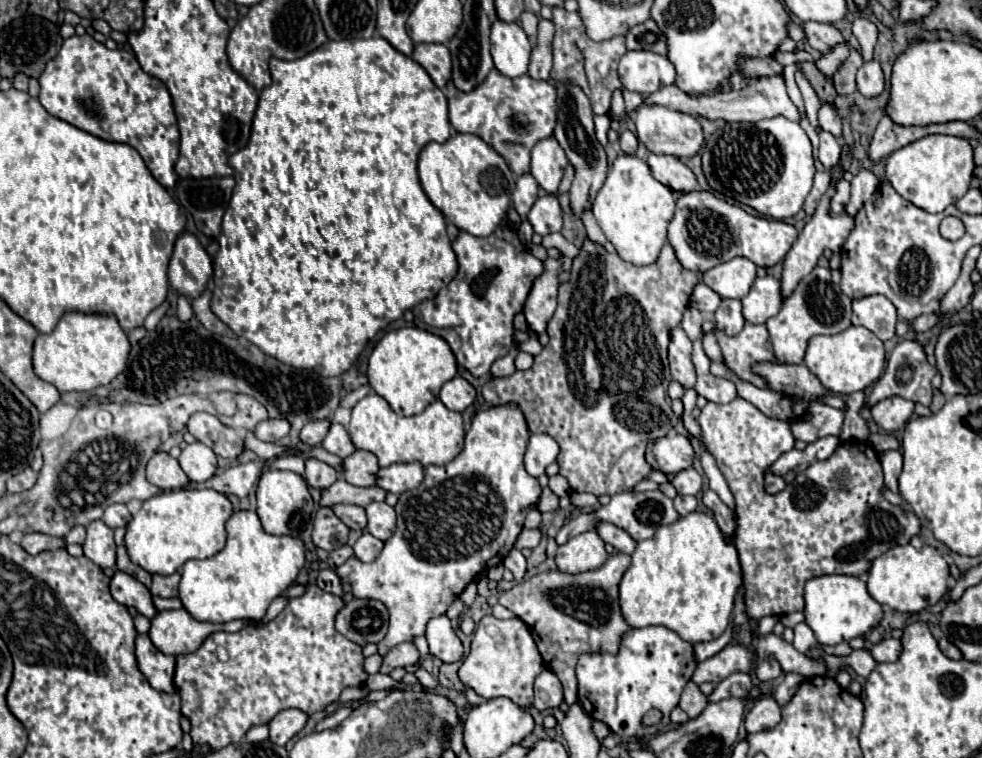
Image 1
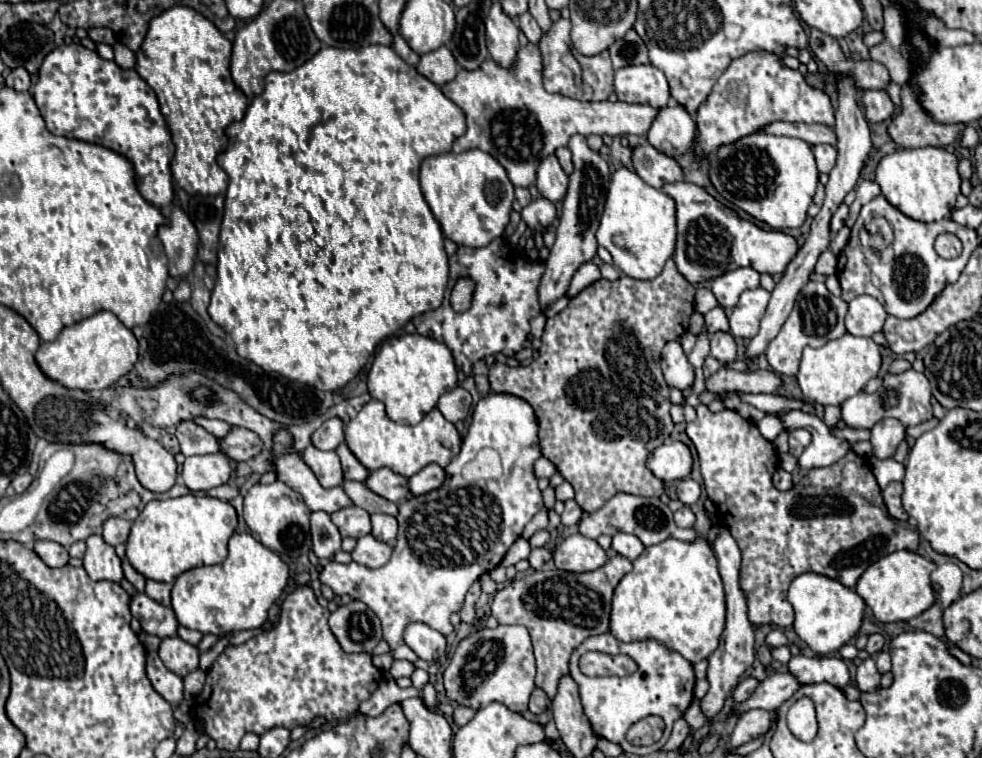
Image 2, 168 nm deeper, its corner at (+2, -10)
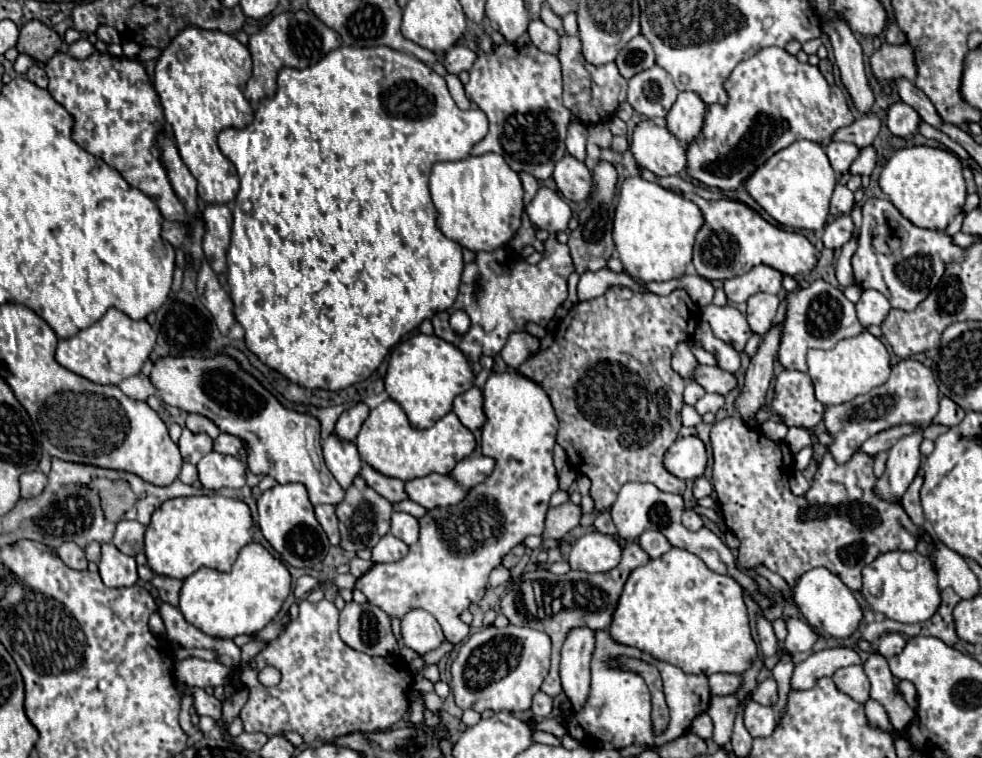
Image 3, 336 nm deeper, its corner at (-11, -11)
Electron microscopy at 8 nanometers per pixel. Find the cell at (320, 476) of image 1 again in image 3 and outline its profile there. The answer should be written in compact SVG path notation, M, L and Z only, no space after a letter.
M329 435L323 441L323 455L333 477L337 479L341 489L347 491L351 487L351 481L361 471L361 457L357 453L355 443L339 441L335 435Z

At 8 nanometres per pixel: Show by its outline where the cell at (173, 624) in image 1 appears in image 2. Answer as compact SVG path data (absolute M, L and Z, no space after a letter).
M164 638L158 650L164 666L178 676L188 676L198 668L198 650L196 646L184 642L182 638Z

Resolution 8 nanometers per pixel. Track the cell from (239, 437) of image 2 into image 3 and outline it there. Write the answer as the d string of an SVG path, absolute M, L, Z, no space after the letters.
M221 433L215 439L215 451L231 455L231 457L241 459L241 461L247 459L247 449L243 449L243 441L239 441L239 437L231 437L229 433Z

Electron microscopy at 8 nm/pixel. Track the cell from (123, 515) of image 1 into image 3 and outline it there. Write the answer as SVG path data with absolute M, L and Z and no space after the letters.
M119 521L113 543L125 555L137 555L143 551L145 527L139 521Z

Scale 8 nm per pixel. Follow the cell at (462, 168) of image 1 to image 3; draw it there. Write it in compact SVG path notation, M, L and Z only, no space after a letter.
M497 153L435 163L429 187L439 213L439 229L461 247L471 251L495 251L505 245L521 225L523 185L519 175Z

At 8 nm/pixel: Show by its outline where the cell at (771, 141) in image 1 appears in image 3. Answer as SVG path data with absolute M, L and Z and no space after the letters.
M795 141L771 155L745 181L745 191L781 225L791 229L823 229L829 215L829 199L837 185L835 173L823 147L815 141Z

